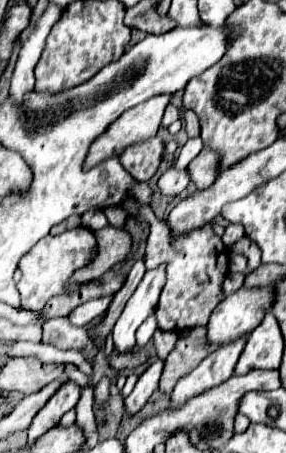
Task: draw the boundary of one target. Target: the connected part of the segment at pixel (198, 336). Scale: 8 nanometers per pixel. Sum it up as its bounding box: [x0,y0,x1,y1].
[159,326,215,394]

